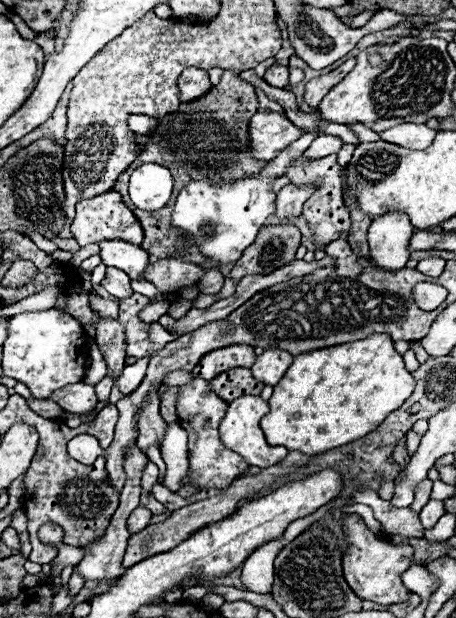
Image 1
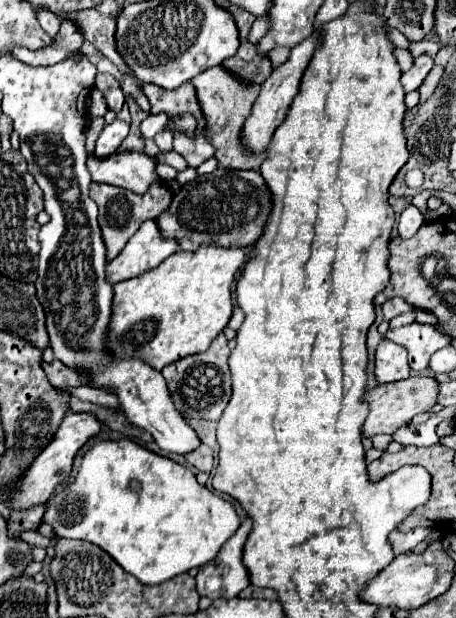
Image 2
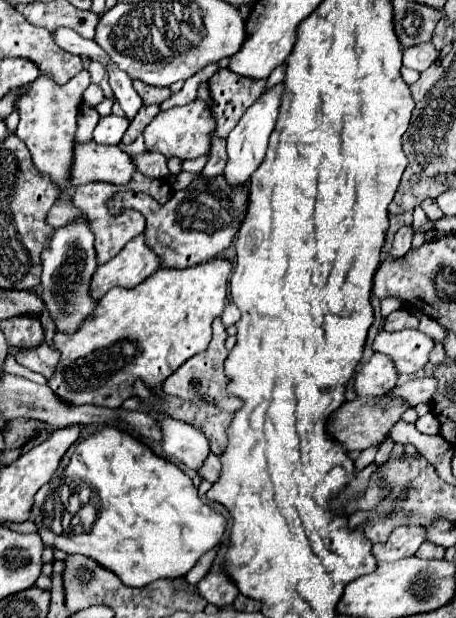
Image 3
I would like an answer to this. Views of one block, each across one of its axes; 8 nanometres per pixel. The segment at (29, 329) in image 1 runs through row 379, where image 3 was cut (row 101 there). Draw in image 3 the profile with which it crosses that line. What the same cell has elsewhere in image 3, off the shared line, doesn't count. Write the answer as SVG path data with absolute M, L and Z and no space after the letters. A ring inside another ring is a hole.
M82 70L66 84L58 84L50 74L38 76L34 82L14 88L16 94L14 108L20 114L20 124L16 136L24 140L30 150L34 166L48 176L58 188L60 196L66 194L68 202L72 202L72 164L74 164L74 144L76 144L76 118L82 104L82 94L90 86L90 74Z

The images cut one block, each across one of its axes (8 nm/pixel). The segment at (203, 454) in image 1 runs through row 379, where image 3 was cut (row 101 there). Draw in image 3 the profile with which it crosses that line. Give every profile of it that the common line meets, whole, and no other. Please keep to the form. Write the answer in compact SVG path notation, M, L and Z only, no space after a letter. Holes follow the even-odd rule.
M194 100L186 106L176 106L170 108L166 112L160 112L144 130L144 140L146 140L146 148L150 152L160 152L166 158L170 156L178 156L180 160L188 160L188 158L198 158L210 152L210 132L216 128L214 126L214 114L210 112L210 108L200 102Z

